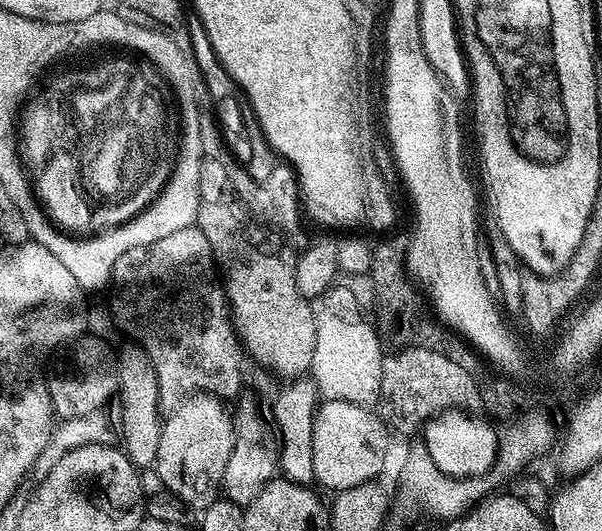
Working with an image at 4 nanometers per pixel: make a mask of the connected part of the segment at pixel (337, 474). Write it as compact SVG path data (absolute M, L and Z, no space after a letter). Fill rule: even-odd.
M323 400L315 409L315 421L313 422L313 470L315 480L331 488L332 493L341 490L349 490L349 486L361 486L361 482L369 482L385 466L389 449L387 449L388 425L378 411L370 407L354 404L353 402L341 402L340 400Z

